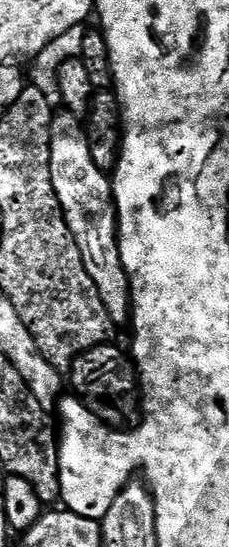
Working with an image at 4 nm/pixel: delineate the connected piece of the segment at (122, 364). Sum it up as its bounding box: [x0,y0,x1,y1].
[69,342,141,426]

